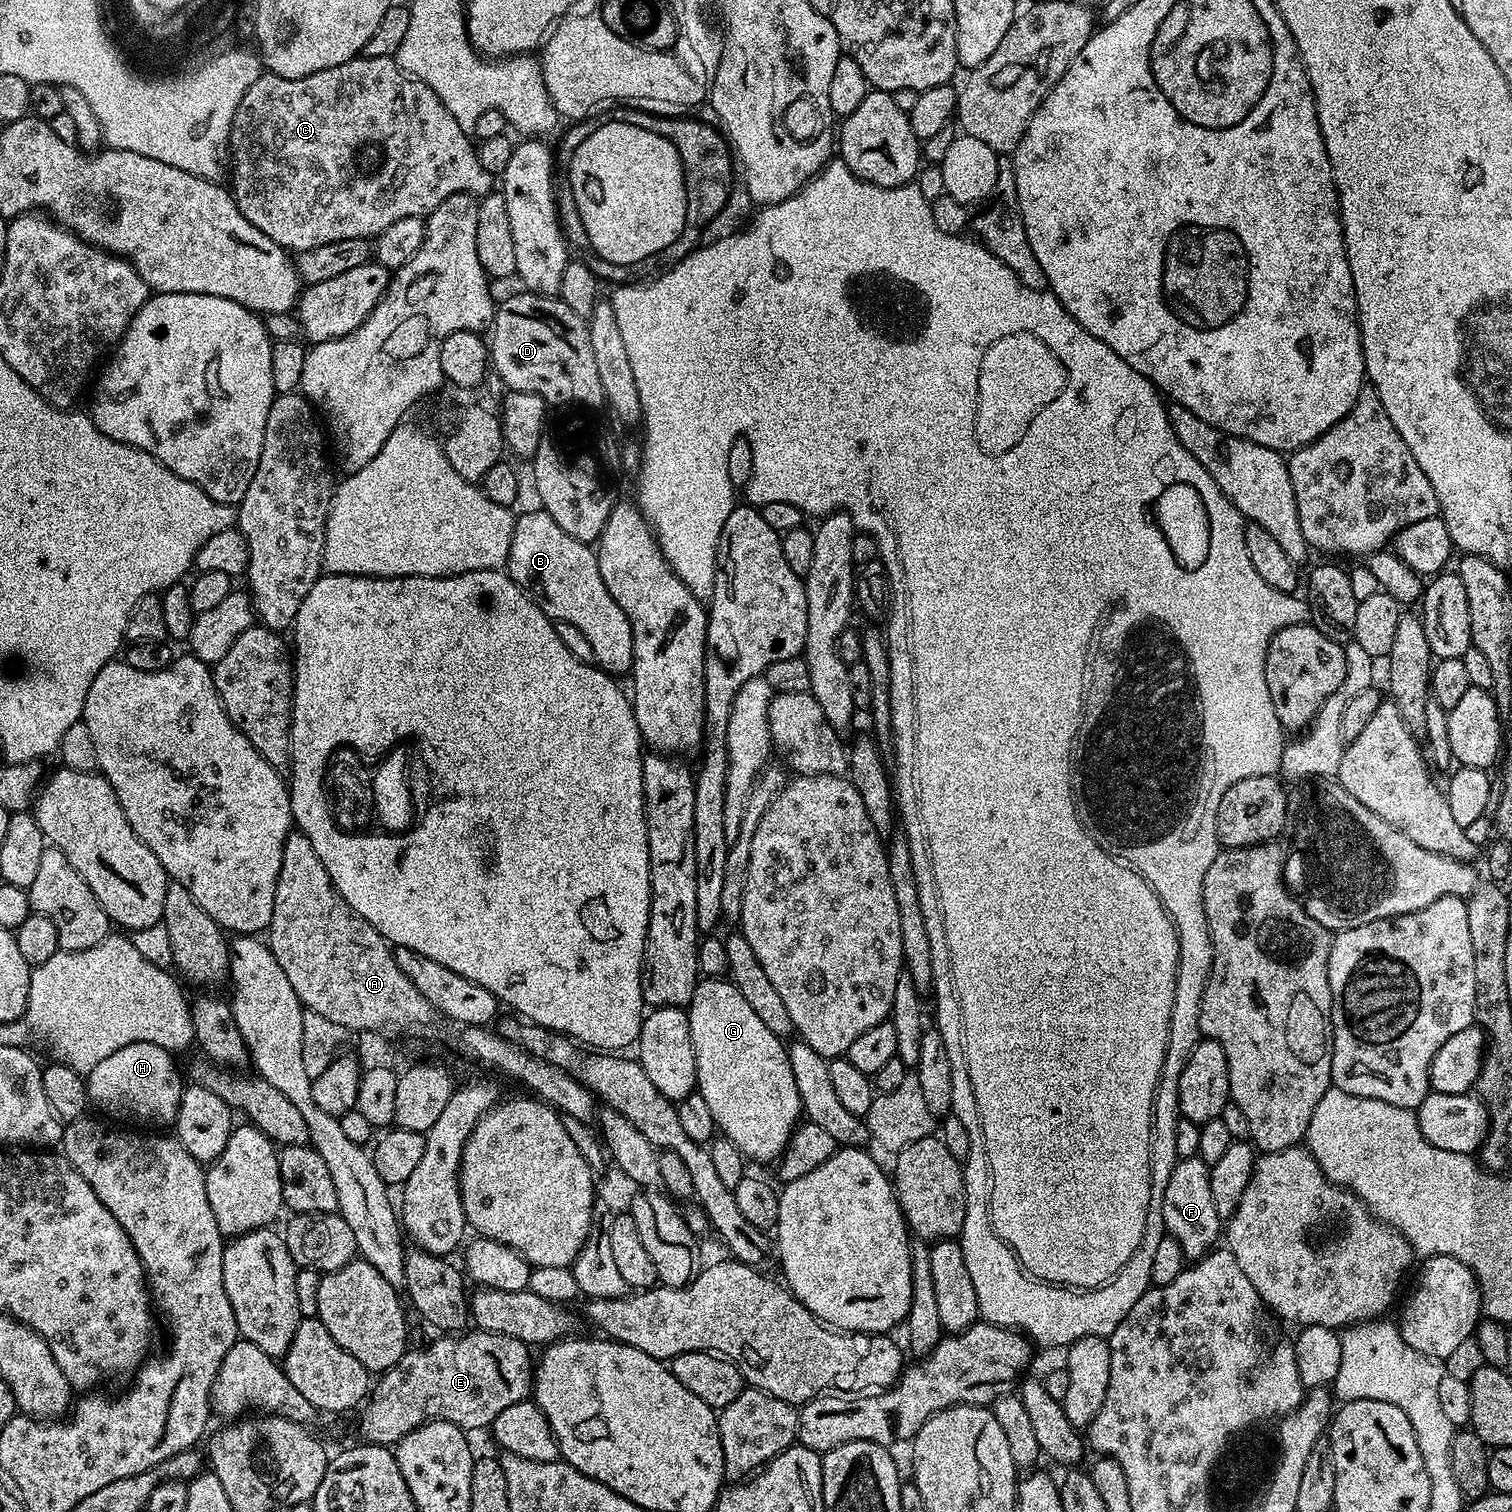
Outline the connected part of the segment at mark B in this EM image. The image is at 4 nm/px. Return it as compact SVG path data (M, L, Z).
M546 511L534 514L522 514L516 517L514 534L510 538L510 554L506 571L512 577L519 588L523 588L529 596L535 600L549 618L554 622L570 622L570 626L578 626L590 646L596 651L595 663L609 674L616 672L631 673L632 651L632 627L618 602L610 598L610 590L606 590L606 582L602 582L602 574L598 570L598 558L592 544L578 542L578 538L570 538L554 518Z

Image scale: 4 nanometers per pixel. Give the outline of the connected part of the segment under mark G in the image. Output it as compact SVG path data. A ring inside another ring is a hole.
M704 978L699 981L692 995L692 1000L686 1006L688 1013L688 1021L690 1022L690 1038L694 1042L694 1058L696 1059L696 1087L702 1094L702 1098L706 1098L706 1103L710 1105L710 1114L714 1114L714 1122L717 1129L728 1139L734 1142L734 1146L738 1146L738 1150L749 1161L752 1160L772 1160L779 1161L784 1148L790 1142L792 1133L796 1131L802 1120L802 1109L800 1107L800 1098L798 1096L798 1082L794 1082L794 1070L790 1070L790 1058L788 1057L788 1049L785 1041L779 1036L770 1034L770 1030L762 1023L754 1010L748 1003L746 998L742 998L742 994L738 994L738 990L734 987L731 980L727 978Z

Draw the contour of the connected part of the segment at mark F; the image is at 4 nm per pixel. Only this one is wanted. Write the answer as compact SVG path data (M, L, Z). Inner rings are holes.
M1199 1156L1177 1159L1174 1170L1170 1173L1170 1182L1166 1182L1166 1194L1162 1198L1162 1218L1167 1235L1176 1239L1178 1246L1182 1246L1185 1257L1195 1262L1212 1251L1216 1240L1222 1236L1222 1221L1218 1210L1214 1210L1214 1197L1210 1194L1210 1165Z

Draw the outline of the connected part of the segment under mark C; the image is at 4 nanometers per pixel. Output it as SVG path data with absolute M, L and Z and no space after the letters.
M361 54L338 66L330 66L330 70L306 74L306 78L282 78L278 74L265 71L251 84L250 90L242 94L242 102L238 102L238 110L234 114L234 122L228 135L228 148L230 164L232 160L230 191L236 199L238 210L242 210L246 222L258 226L258 230L262 230L266 238L278 242L280 248L293 253L305 252L326 242L375 238L402 218L427 218L435 208L442 206L442 202L446 202L446 198L450 198L450 194L468 192L474 197L483 198L494 188L494 177L482 170L482 162L478 162L477 145L473 137L464 132L458 122L454 122L454 114L450 114L450 110L442 106L442 98L438 98L438 94L434 94L434 90L430 90L426 82L415 80L413 76L402 71L390 56L370 58Z

